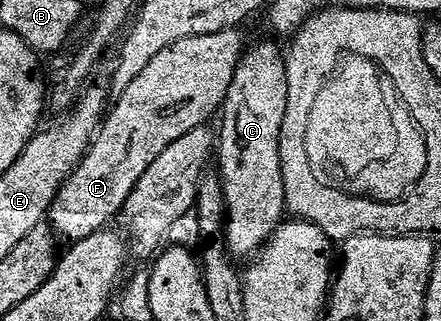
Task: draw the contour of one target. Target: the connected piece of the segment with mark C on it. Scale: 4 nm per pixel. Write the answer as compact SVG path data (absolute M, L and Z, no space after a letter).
M260 40L241 51L218 116L220 132L218 128L218 147L214 156L217 161L220 159L218 175L224 195L222 239L236 258L251 257L263 248L264 241L286 216L280 131L282 118L288 115L288 70L285 53L275 44L277 41L272 40Z

